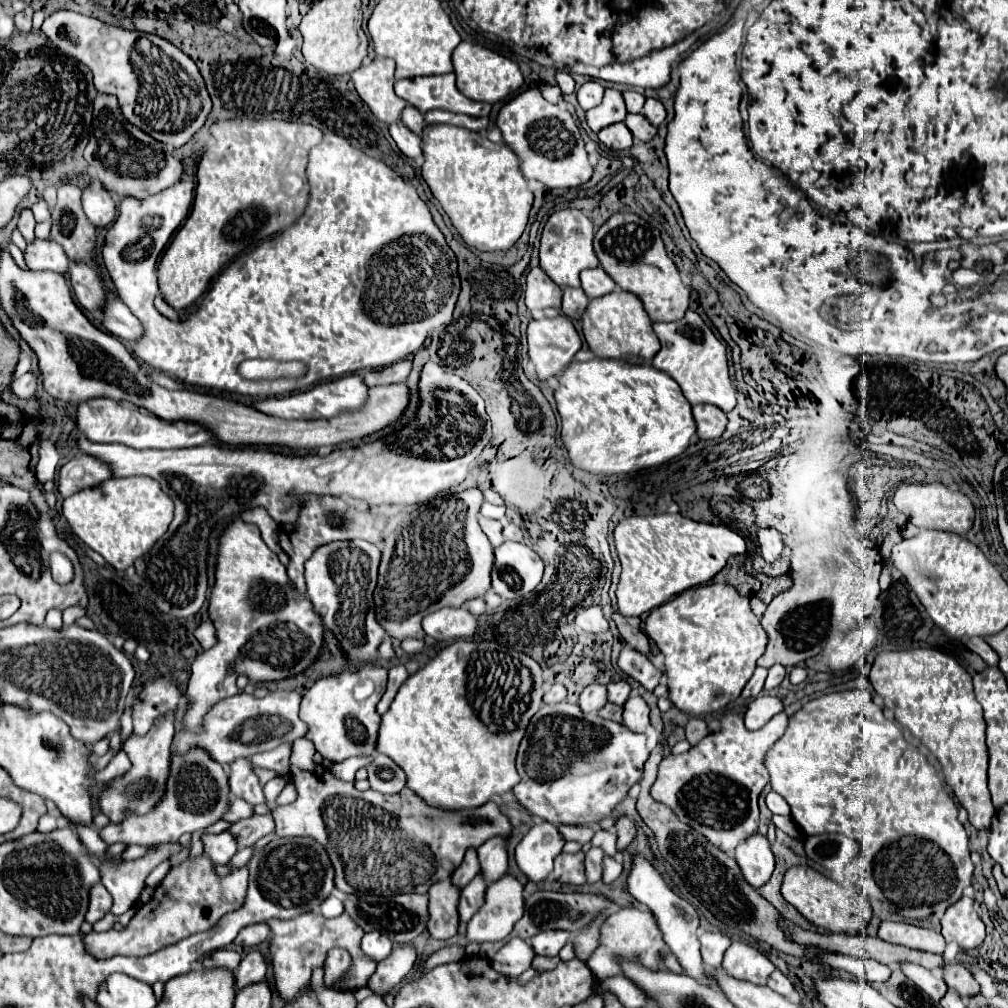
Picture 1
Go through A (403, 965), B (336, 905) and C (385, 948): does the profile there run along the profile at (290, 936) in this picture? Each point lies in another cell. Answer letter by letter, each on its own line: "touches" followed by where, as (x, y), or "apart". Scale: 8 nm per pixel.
A: touches (371, 974)
B: touches (329, 917)
C: touches (363, 952)

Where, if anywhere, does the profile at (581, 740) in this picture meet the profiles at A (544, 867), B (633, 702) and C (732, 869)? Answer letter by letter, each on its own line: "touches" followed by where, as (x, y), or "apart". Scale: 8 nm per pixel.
A: touches (548, 822)
B: touches (632, 730)
C: touches (644, 764)

